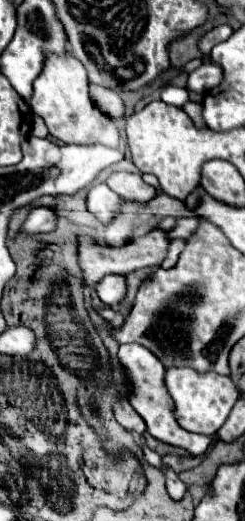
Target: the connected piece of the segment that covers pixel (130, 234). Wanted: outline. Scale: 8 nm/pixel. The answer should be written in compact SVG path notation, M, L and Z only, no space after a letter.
M159 193L149 203L123 201L117 215L105 227L105 241L109 241L109 245L125 245L125 241L131 241L133 237L141 237L141 233L155 229L157 221L167 215L191 217L193 211L185 207L183 201L173 201L163 193Z

